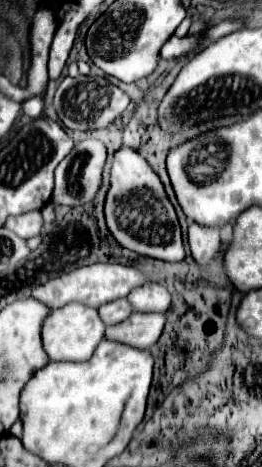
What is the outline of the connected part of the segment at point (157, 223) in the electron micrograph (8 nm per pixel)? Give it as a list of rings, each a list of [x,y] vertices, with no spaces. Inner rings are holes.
[[[129,147],[115,153],[111,167],[111,189],[105,201],[107,227],[113,237],[129,251],[161,261],[181,261],[185,257],[179,221],[171,201],[165,195],[163,183],[151,167]]]

